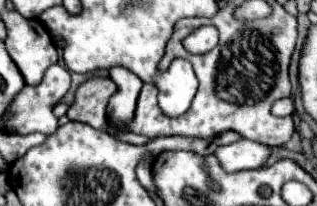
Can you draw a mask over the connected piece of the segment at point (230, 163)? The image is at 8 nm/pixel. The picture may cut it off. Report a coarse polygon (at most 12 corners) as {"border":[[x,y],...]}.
{"border":[[240,139],[214,153],[228,173],[258,169],[270,147]]}

